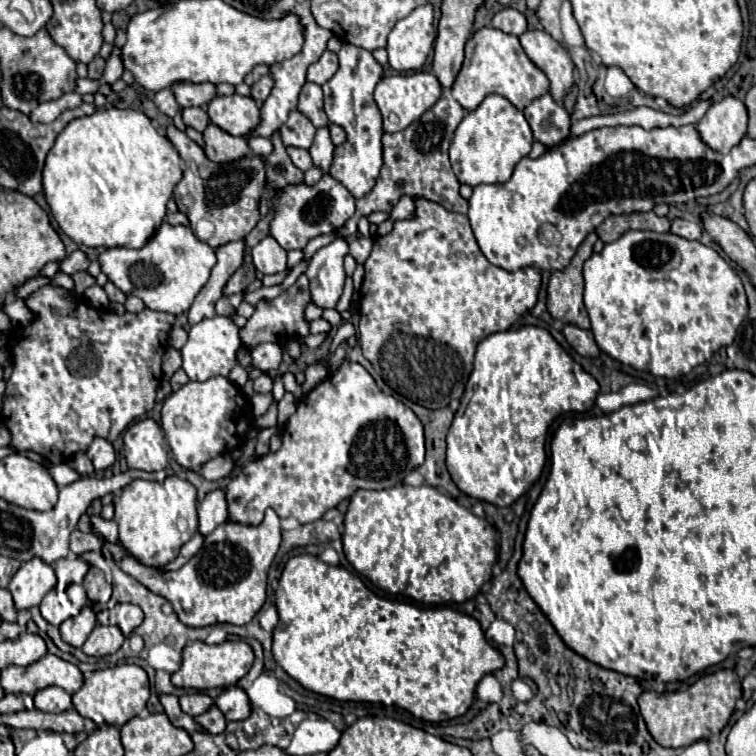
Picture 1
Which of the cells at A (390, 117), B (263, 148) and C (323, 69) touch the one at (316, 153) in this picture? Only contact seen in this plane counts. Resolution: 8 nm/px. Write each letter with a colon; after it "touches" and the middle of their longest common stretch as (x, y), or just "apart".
A: apart
B: apart
C: apart

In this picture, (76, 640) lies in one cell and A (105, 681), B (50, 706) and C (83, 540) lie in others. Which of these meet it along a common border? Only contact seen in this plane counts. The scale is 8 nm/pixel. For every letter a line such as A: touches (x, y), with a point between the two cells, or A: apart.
A: apart
B: apart
C: apart

